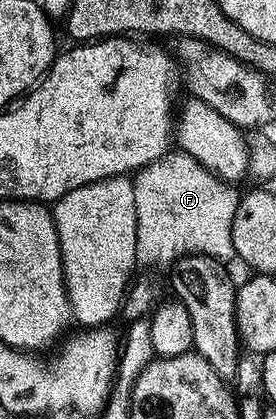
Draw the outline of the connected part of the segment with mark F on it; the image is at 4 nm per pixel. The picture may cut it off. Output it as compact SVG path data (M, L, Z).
M175 151L168 154L165 158L145 166L144 169L138 170L134 176L134 187L136 205L136 255L140 264L151 263L159 265L167 263L167 265L171 265L186 256L206 256L214 257L220 261L228 261L227 259L233 259L236 256L232 243L232 225L240 202L240 194L236 193L234 186L231 186L228 182L221 181L215 174L203 167L202 164L199 164L191 153Z

